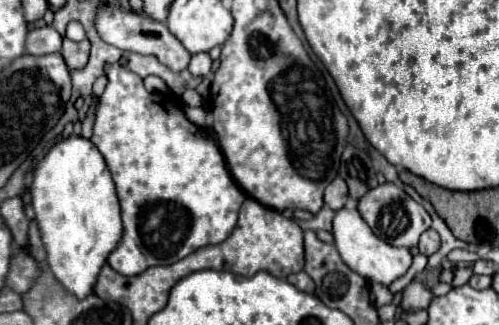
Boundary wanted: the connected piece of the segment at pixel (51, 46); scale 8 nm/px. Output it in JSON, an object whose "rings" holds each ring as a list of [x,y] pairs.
{"rings":[[[53,27],[31,29],[27,35],[27,53],[31,55],[47,55],[61,49],[63,37]]]}

